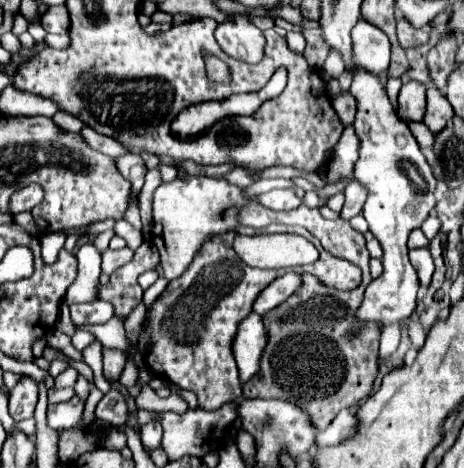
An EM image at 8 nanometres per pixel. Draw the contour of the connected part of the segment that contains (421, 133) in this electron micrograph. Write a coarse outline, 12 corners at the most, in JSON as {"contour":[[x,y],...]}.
{"contour":[[410,124],[422,150],[434,146],[434,134],[424,124]]}

